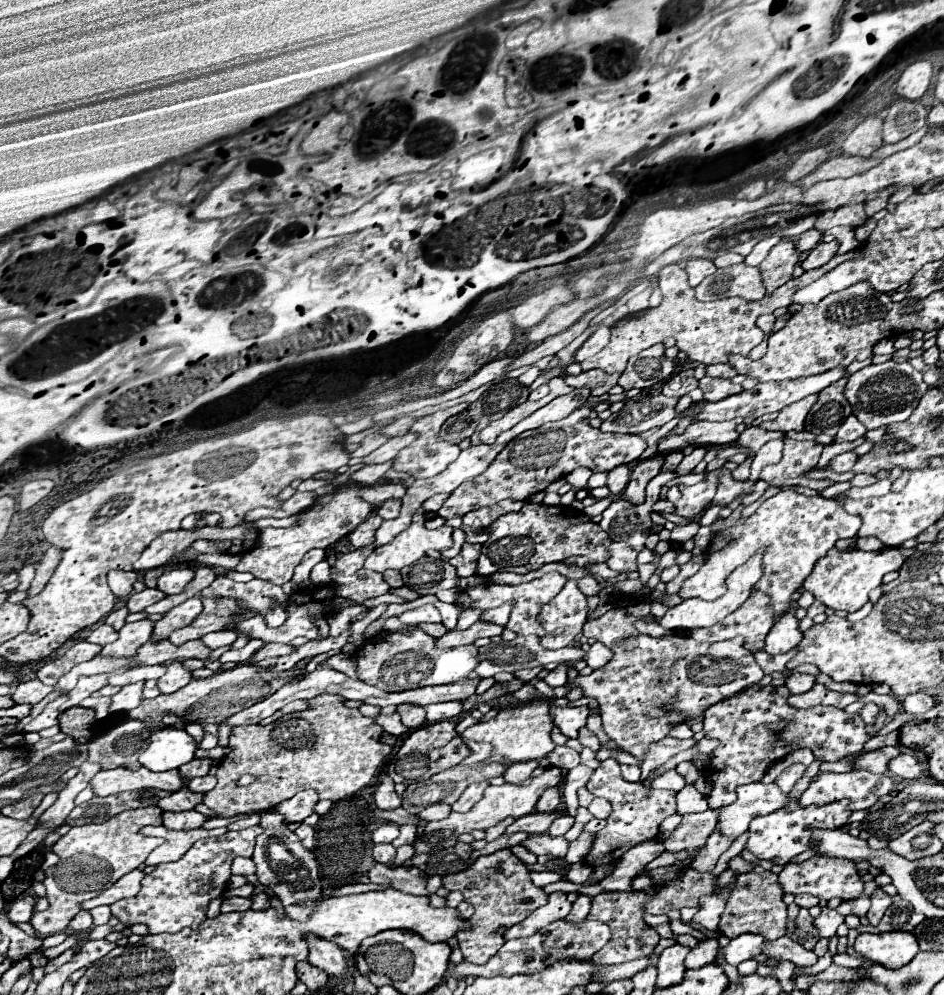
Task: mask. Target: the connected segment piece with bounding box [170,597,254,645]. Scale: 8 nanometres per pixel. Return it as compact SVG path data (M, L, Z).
M200 597L204 603L204 611L200 617L190 623L184 629L178 629L170 635L170 643L182 645L192 639L200 639L210 631L222 631L222 629L234 629L238 621L244 621L246 617L252 617L254 611L238 607L238 601L232 597Z

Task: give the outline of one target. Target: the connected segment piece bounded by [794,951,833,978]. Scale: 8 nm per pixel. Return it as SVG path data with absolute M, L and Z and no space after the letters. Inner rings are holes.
M828 951L824 956L822 956L818 962L813 967L796 967L794 973L796 973L796 978L800 975L815 975L819 972L824 971L830 965L833 964L833 958Z

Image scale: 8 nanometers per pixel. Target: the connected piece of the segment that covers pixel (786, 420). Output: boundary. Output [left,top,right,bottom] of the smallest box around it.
[760,395,816,431]

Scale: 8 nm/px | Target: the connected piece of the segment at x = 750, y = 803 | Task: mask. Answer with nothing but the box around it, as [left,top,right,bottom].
[716,783,788,839]

